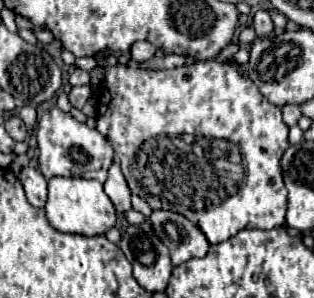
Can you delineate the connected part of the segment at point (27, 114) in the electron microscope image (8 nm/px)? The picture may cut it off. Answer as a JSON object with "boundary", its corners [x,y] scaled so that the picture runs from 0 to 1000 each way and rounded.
{"boundary":[[[70,356],[64,376],[57,376],[57,389],[76,403],[89,450],[102,450],[108,430],[115,430],[115,409],[121,409],[121,396],[115,396],[115,369],[108,369],[102,356]]]}

